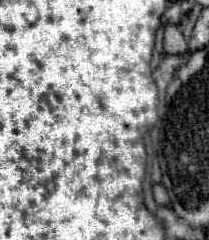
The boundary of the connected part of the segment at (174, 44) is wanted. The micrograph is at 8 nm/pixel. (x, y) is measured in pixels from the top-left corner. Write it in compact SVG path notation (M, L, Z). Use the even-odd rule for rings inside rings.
M166 24L164 28L164 50L166 54L186 54L188 52L188 44L182 32L172 24Z

